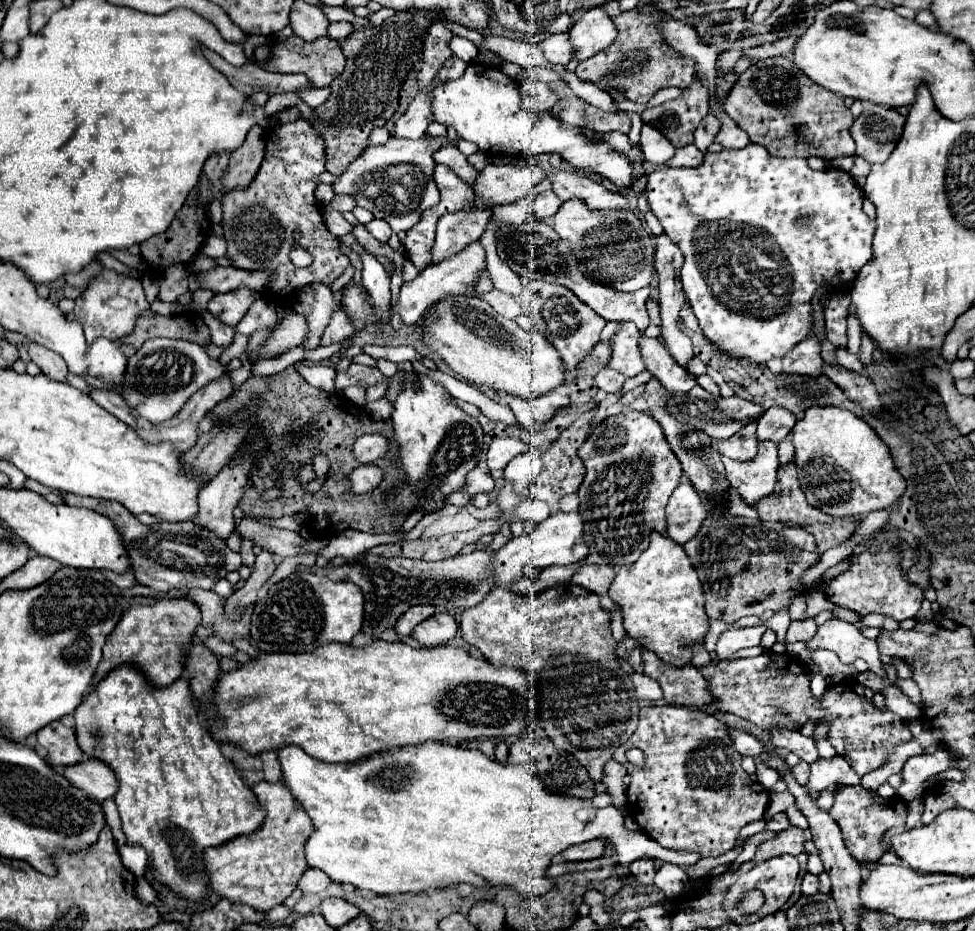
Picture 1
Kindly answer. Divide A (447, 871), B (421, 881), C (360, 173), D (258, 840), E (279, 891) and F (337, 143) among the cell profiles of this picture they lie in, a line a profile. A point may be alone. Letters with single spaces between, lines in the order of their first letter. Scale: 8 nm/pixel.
A B
C
D E
F

